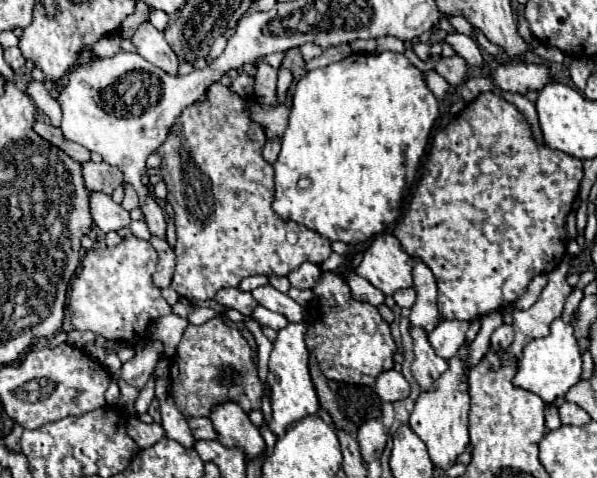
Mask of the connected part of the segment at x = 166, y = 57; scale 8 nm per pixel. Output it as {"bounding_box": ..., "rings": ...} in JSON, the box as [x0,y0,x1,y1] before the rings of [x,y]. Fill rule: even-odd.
{"bounding_box":[131,21,179,75],"rings":[[[149,21],[141,23],[131,37],[141,57],[145,57],[149,63],[163,69],[167,75],[177,75],[179,71],[179,59],[173,53],[173,49],[167,45],[163,33],[159,33]]]}

